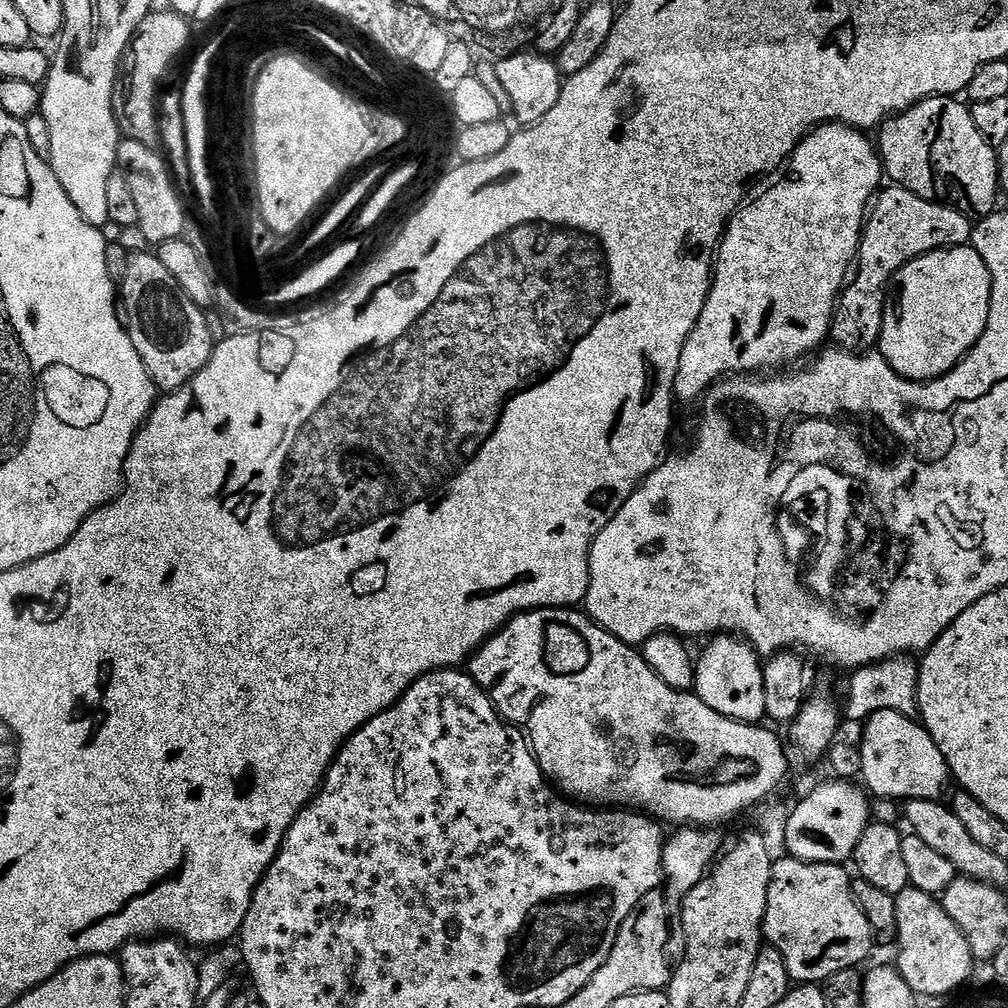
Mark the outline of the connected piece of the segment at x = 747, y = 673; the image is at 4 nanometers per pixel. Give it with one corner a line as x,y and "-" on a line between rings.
736,634
717,635
707,644
708,649
695,661
695,695
706,702
710,710
718,710
718,714
731,720
740,720
743,724
763,721
766,716
766,691
763,689
765,665
760,653

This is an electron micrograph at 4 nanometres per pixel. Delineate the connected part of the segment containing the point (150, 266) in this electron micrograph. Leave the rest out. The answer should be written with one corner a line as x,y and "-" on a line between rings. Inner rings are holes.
136,252
128,260
124,268
124,281
119,281
118,296
122,301
122,319
128,330
130,342
134,342
134,350
142,358
152,381
160,390
178,390
183,384
188,384
206,366
206,362
213,354
214,339
208,329
205,309
200,308
178,286
174,274
162,266
159,255
148,252

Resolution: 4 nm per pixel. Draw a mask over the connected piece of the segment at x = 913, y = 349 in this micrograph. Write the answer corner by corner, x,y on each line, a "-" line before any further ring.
971,246
940,248
906,262
896,271
886,293
878,351
896,373
907,380
936,380
954,370
976,345
990,318
992,279
986,262

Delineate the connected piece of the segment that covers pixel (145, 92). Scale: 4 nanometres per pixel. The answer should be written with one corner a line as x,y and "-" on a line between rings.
153,10
138,26
130,45
130,56
136,59
132,64
132,85
128,88
128,101
125,102
124,108
122,104
122,120
127,131
128,128
132,131
129,132
131,139
143,144
157,143
156,139
160,136
160,120
156,117
158,102
153,97
156,79
159,79
165,65
180,48
183,48
184,43
193,39
191,27
193,28
193,25
185,17
171,10

